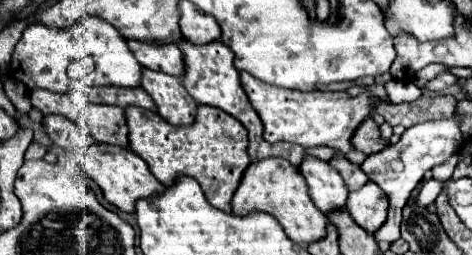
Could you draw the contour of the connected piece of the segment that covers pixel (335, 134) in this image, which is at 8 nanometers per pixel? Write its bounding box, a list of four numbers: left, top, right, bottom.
[239,71,373,155]

